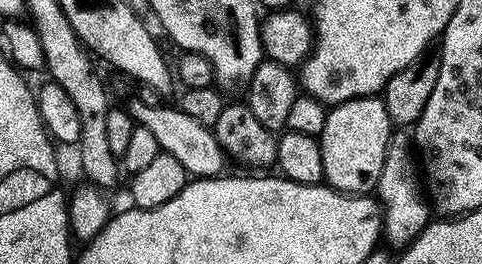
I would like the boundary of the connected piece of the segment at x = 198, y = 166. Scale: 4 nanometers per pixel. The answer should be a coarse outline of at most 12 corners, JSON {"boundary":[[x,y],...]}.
{"boundary":[[130,96],[136,124],[186,174],[220,177],[227,158],[210,126],[168,103]]}

